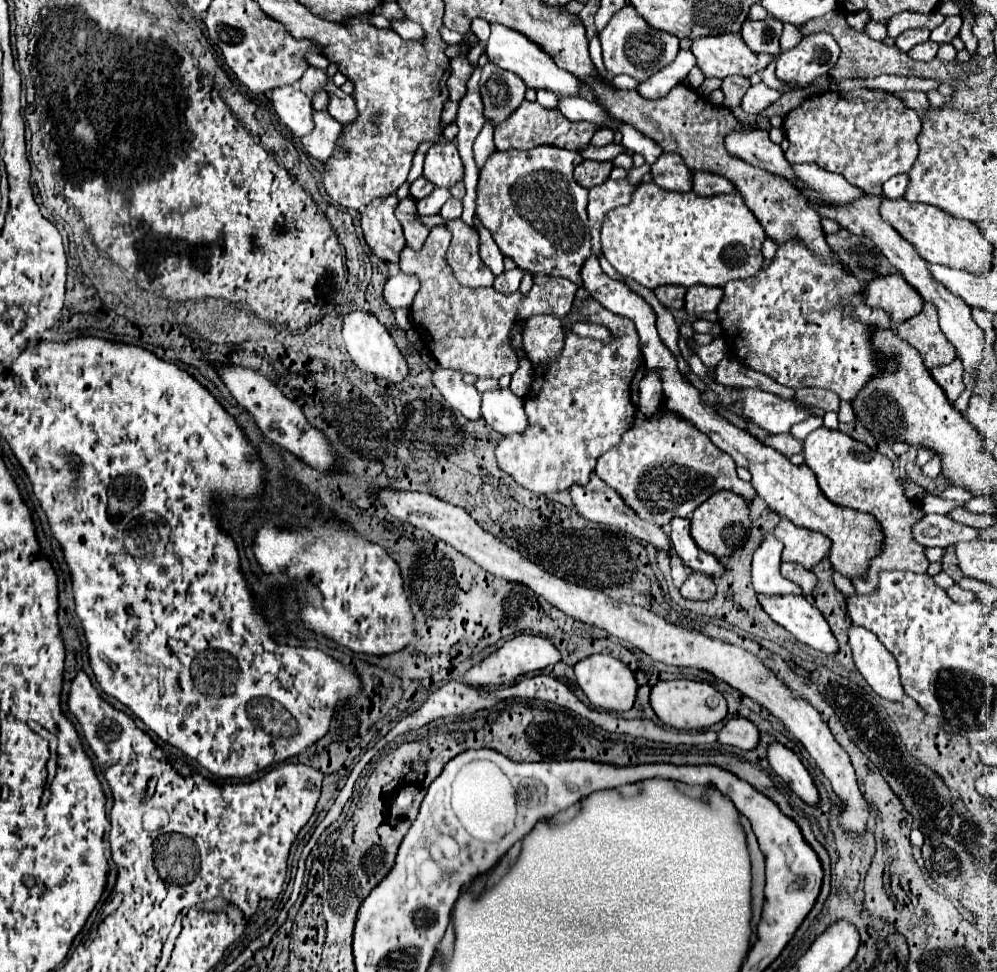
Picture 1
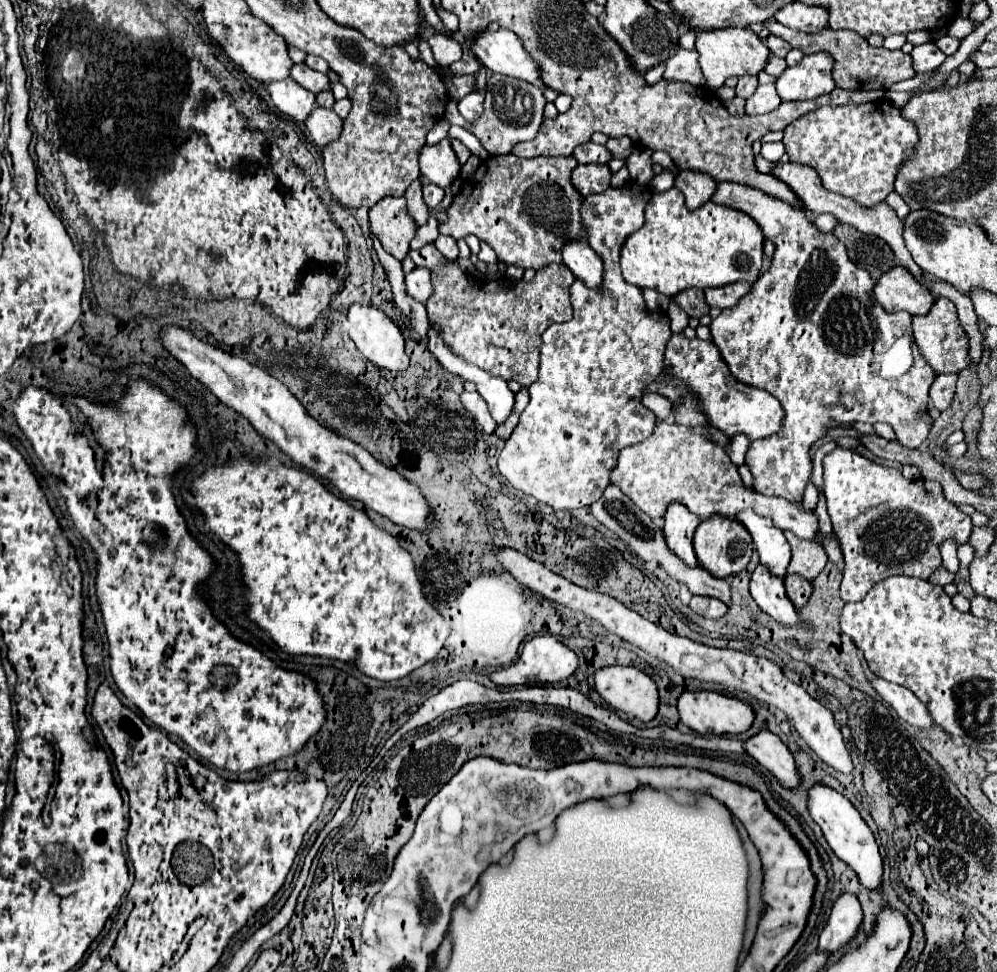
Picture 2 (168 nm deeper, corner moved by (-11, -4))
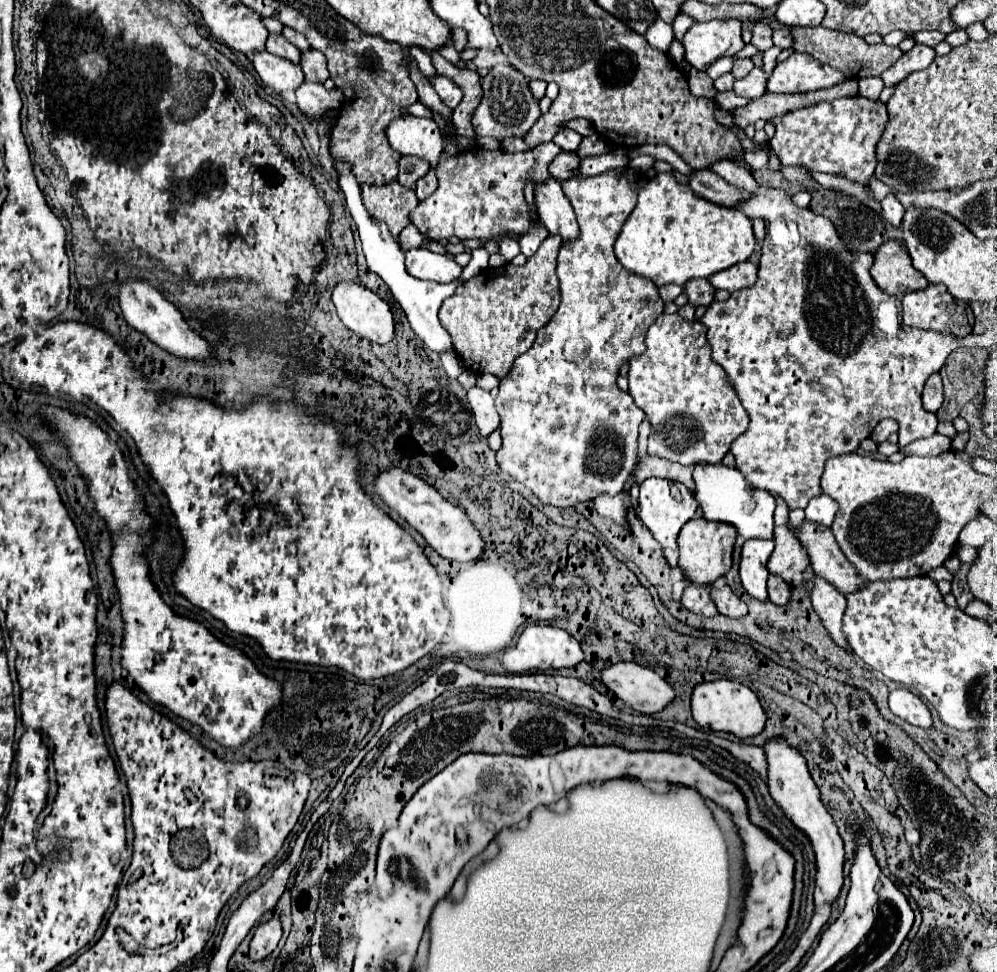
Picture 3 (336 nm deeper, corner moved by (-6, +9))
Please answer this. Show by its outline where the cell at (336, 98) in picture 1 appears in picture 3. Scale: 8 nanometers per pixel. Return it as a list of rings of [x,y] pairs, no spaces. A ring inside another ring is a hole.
[[[269,34],[267,42],[265,42],[265,50],[275,54],[275,56],[281,56],[281,58],[287,58],[291,62],[299,62],[299,50],[289,42],[285,40],[281,34]]]

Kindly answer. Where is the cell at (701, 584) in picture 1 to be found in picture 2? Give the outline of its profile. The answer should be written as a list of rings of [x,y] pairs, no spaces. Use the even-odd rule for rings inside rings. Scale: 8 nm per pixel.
[[[694,595],[690,601],[690,609],[696,611],[698,615],[710,617],[710,619],[718,619],[726,613],[728,607],[724,607],[724,601],[716,599],[716,597],[702,597],[702,595]]]

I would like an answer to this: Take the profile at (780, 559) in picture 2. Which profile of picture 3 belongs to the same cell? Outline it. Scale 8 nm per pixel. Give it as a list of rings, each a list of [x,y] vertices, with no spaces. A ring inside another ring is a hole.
[[[695,464],[693,468],[695,498],[703,510],[703,518],[711,522],[731,524],[739,536],[749,538],[771,538],[773,532],[773,510],[775,498],[759,488],[753,488],[737,468],[727,468],[723,464]]]

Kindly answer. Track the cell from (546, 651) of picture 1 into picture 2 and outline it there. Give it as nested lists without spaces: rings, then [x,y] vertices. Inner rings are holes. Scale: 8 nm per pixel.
[[[552,635],[534,637],[524,645],[522,655],[518,661],[514,661],[510,667],[502,667],[494,673],[490,673],[492,683],[500,687],[508,685],[526,685],[526,683],[558,683],[558,681],[544,681],[544,679],[566,679],[570,677],[578,667],[578,657],[574,651],[570,651],[566,645],[556,641]]]

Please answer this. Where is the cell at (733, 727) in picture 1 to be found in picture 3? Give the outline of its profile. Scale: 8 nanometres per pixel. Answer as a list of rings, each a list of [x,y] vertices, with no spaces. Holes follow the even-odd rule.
[[[773,738],[765,746],[767,762],[769,762],[769,794],[775,800],[775,804],[781,808],[781,812],[793,822],[797,830],[801,830],[815,852],[815,904],[833,904],[841,892],[843,886],[843,840],[839,836],[839,830],[829,816],[827,808],[823,806],[819,798],[819,788],[809,776],[807,764],[803,756],[787,746],[783,738]],[[839,864],[841,864],[841,874],[839,874]]]

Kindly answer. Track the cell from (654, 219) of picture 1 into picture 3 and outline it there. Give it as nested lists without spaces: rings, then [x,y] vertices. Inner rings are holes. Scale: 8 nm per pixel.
[[[657,174],[639,192],[639,202],[615,242],[615,256],[627,270],[649,278],[655,286],[683,286],[691,278],[709,278],[733,264],[749,260],[753,246],[751,220],[741,210],[719,208],[695,196],[673,174]]]

